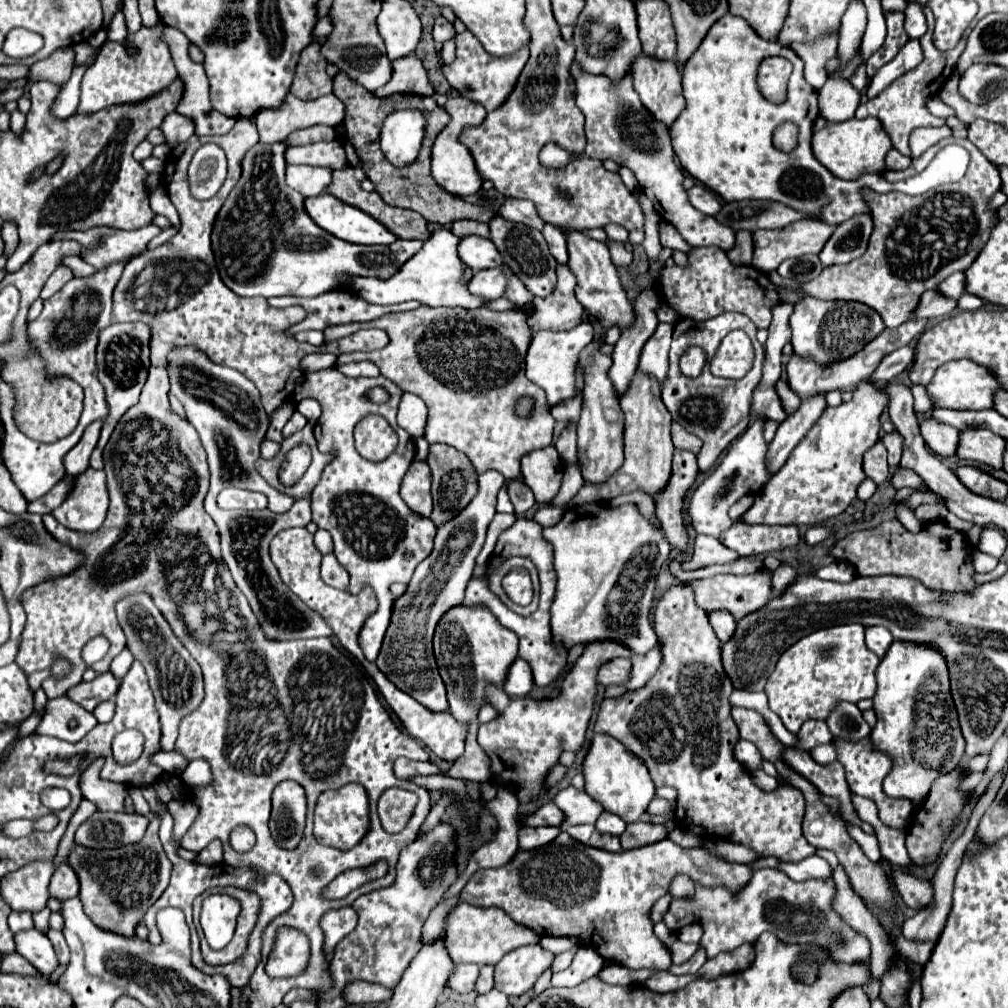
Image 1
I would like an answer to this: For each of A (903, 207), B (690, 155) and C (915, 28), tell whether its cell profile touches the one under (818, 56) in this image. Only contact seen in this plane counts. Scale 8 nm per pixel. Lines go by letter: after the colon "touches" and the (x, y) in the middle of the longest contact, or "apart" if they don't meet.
A: apart
B: touches (803, 68)
C: apart

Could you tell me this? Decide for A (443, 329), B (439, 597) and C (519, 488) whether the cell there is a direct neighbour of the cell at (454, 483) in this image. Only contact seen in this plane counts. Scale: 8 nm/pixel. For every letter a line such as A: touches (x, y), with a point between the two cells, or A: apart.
A: touches (458, 450)
B: touches (466, 505)
C: apart

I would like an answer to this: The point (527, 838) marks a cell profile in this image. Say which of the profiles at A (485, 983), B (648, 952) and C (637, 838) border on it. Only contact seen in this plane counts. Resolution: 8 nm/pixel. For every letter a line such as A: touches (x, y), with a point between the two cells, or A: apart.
A: apart
B: touches (541, 846)
C: apart

